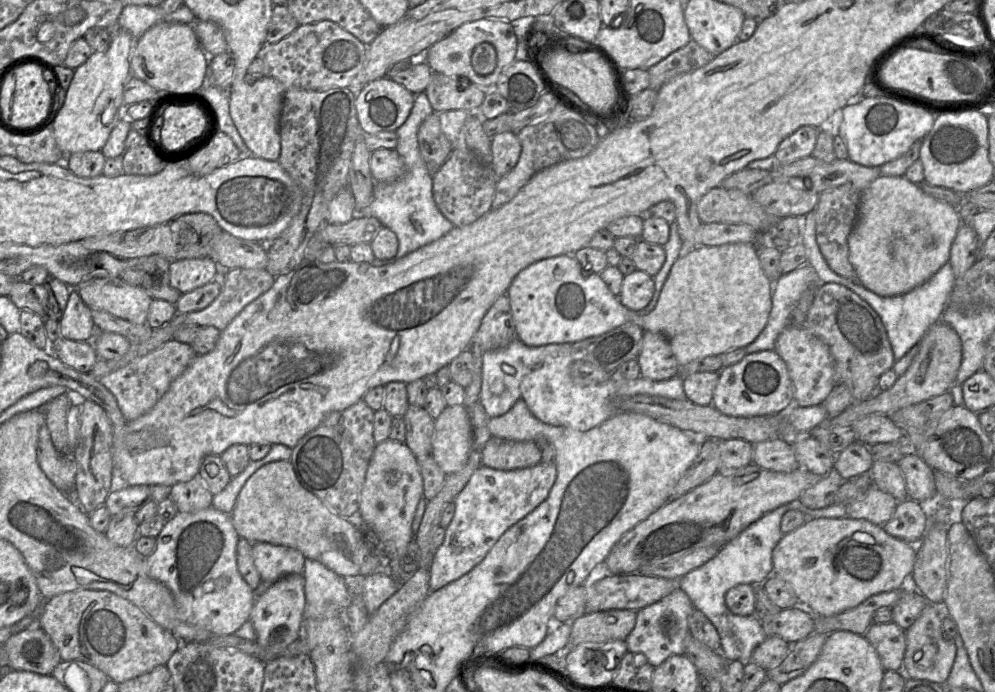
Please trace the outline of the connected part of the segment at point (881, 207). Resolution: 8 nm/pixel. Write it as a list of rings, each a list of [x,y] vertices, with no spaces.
[[[879,176],[862,190],[858,217],[848,237],[849,261],[859,282],[879,296],[905,294],[930,279],[949,261],[953,240],[962,225],[958,208],[926,194],[904,176]]]

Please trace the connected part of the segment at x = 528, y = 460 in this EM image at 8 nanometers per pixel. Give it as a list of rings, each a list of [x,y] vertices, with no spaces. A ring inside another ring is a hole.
[[[491,436],[481,453],[483,466],[510,471],[532,467],[541,462],[535,441],[514,441]]]

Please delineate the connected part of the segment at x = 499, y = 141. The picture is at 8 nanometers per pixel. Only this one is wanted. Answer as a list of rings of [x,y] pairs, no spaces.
[[[505,132],[491,138],[491,166],[501,178],[516,165],[521,151],[517,133]]]

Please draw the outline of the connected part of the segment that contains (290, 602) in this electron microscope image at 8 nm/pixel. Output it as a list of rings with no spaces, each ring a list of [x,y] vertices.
[[[302,574],[288,575],[270,584],[256,597],[249,618],[257,634],[256,641],[274,657],[280,656],[303,635],[304,609],[305,580]]]

